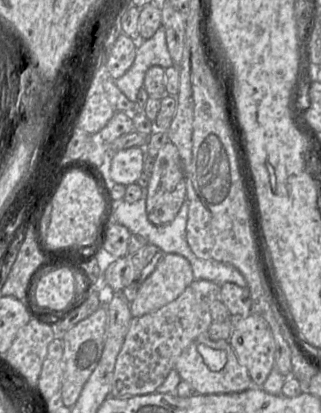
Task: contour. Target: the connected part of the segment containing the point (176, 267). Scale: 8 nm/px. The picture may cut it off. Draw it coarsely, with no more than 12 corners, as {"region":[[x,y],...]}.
{"region":[[164,254],[140,284],[132,317],[174,301],[193,281],[185,257]]}

